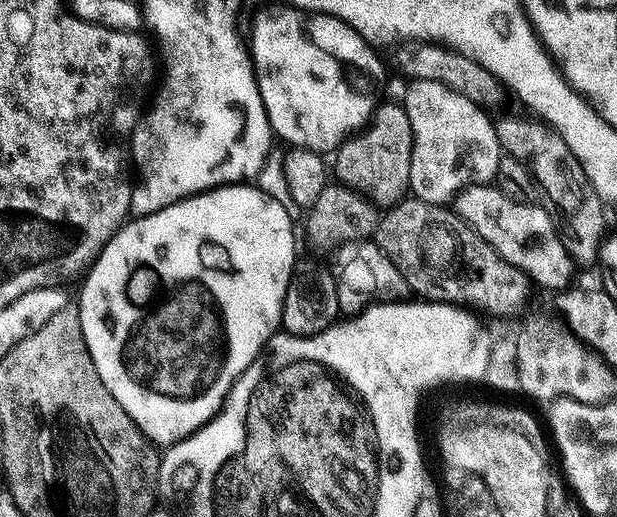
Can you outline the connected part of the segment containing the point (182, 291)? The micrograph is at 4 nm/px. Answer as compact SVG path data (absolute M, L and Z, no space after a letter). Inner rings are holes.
M254 184L220 185L206 193L186 197L184 201L173 203L153 215L135 217L120 225L87 270L82 278L83 290L79 293L77 304L81 315L81 331L85 335L89 355L93 355L93 363L97 367L97 375L101 375L101 383L109 387L109 395L113 395L113 399L117 399L117 403L125 407L129 419L133 419L133 423L137 423L139 430L156 446L175 445L184 437L196 433L206 421L210 421L223 408L223 402L235 386L235 380L254 363L264 345L280 328L285 291L289 287L291 268L297 260L295 228L289 215L285 215L285 207L281 207L277 199L269 199Z

